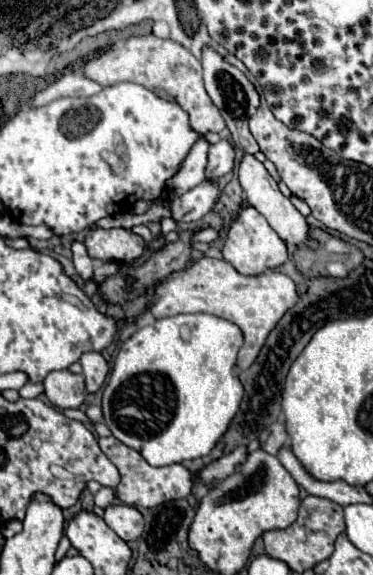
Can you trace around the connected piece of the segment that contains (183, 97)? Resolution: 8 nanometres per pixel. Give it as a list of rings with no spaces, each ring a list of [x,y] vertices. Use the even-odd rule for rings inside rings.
[[[138,35],[138,37],[130,37],[128,41],[110,47],[108,51],[104,51],[100,57],[90,59],[82,73],[100,83],[102,87],[108,85],[116,85],[122,81],[130,81],[130,83],[138,83],[144,85],[146,89],[160,89],[164,93],[168,93],[190,117],[190,125],[196,133],[204,135],[208,131],[214,133],[224,133],[226,131],[226,123],[220,117],[220,111],[216,109],[216,105],[212,103],[212,99],[208,97],[204,83],[202,83],[202,65],[200,61],[188,51],[184,49],[180,43],[170,41],[170,39],[158,39],[154,35]]]

